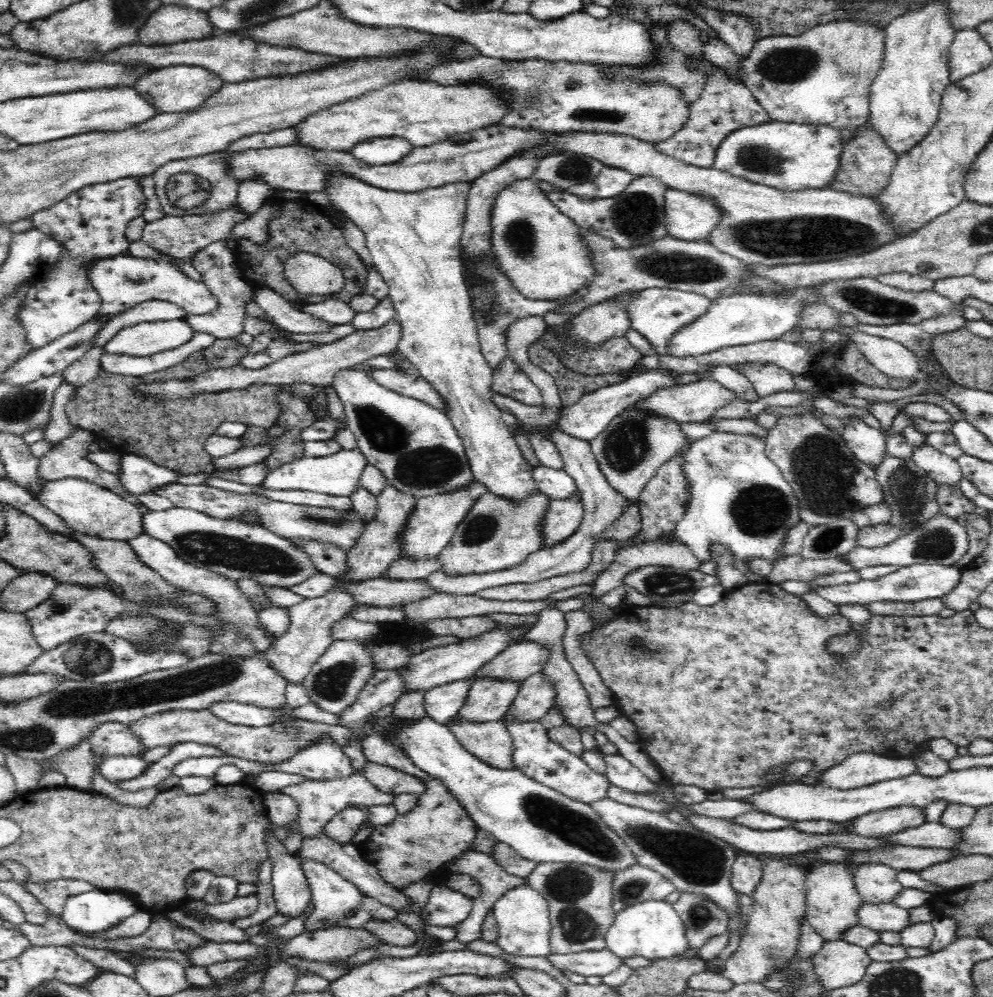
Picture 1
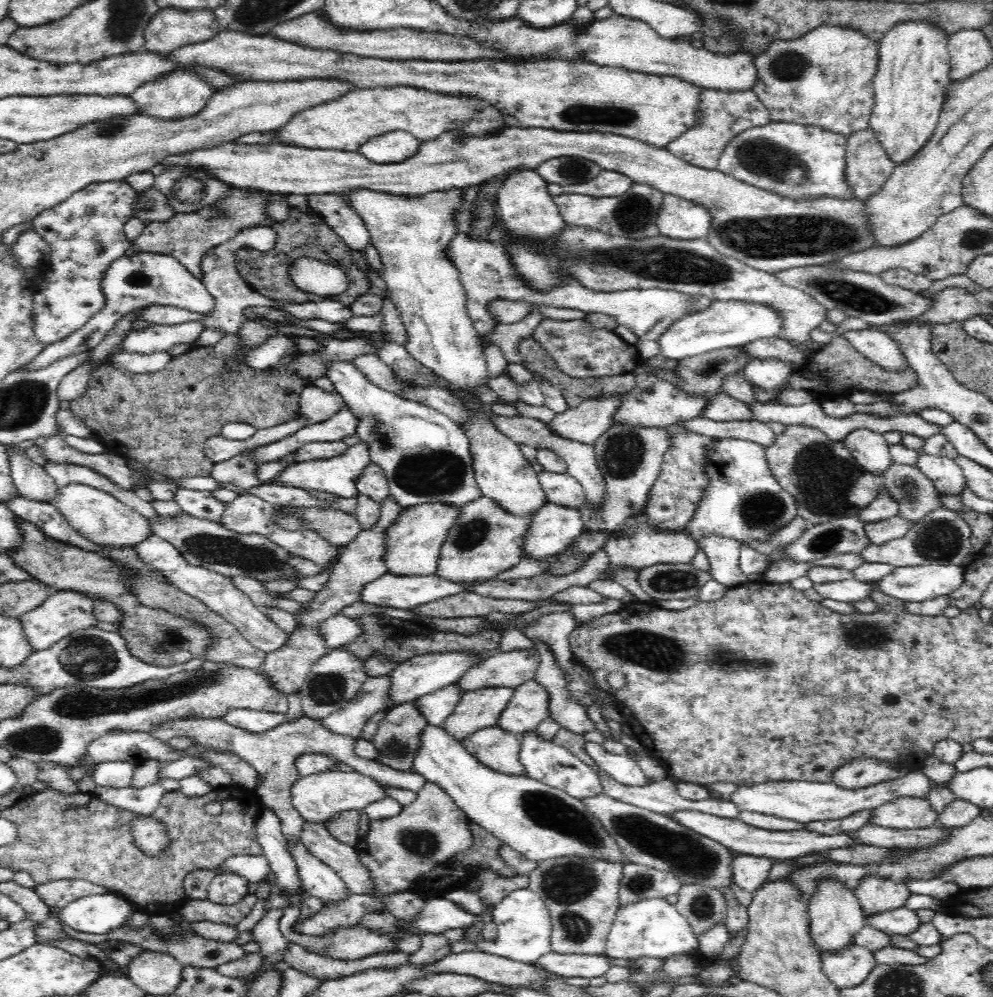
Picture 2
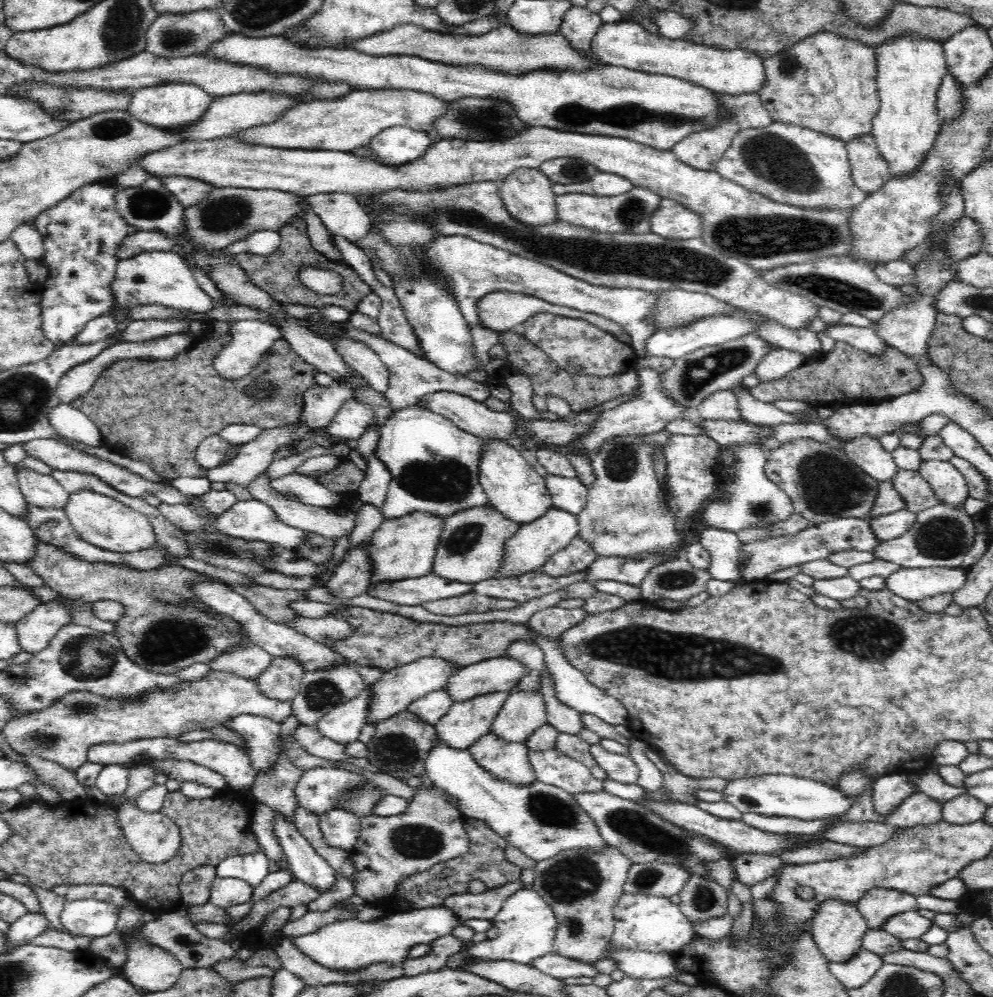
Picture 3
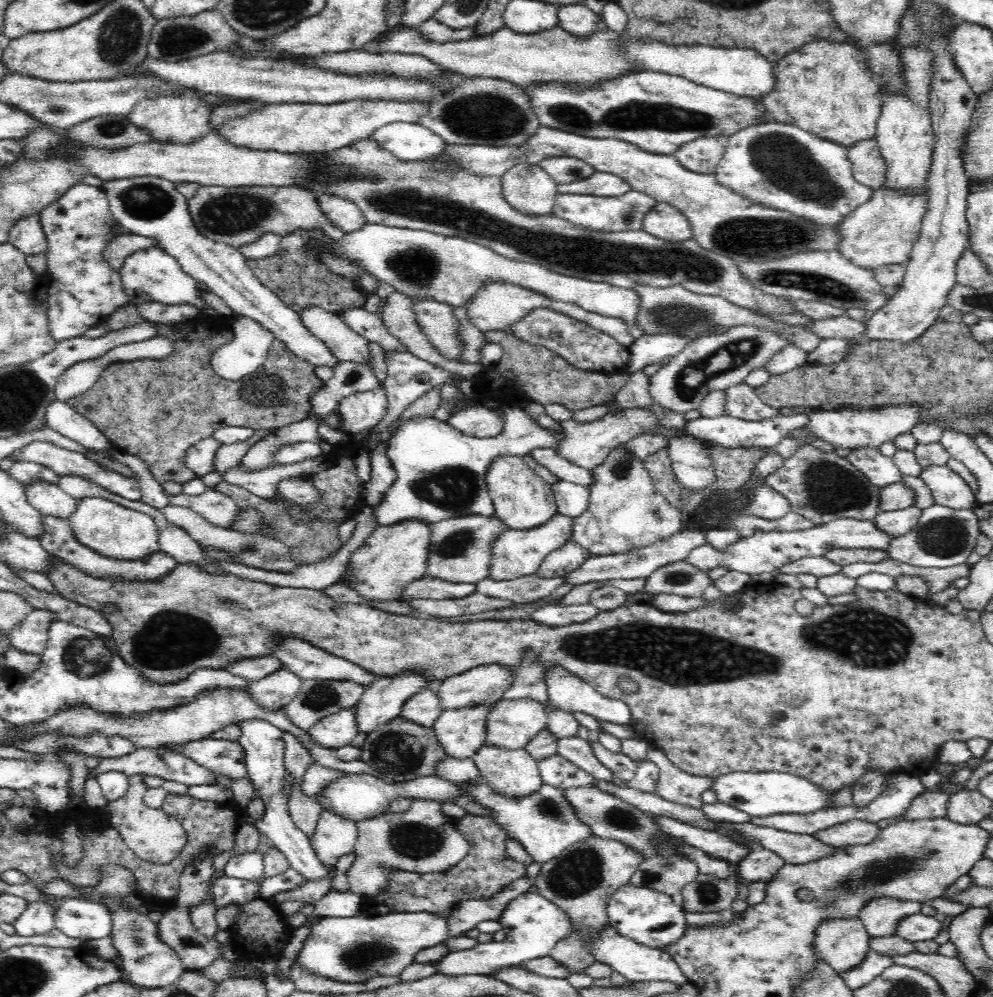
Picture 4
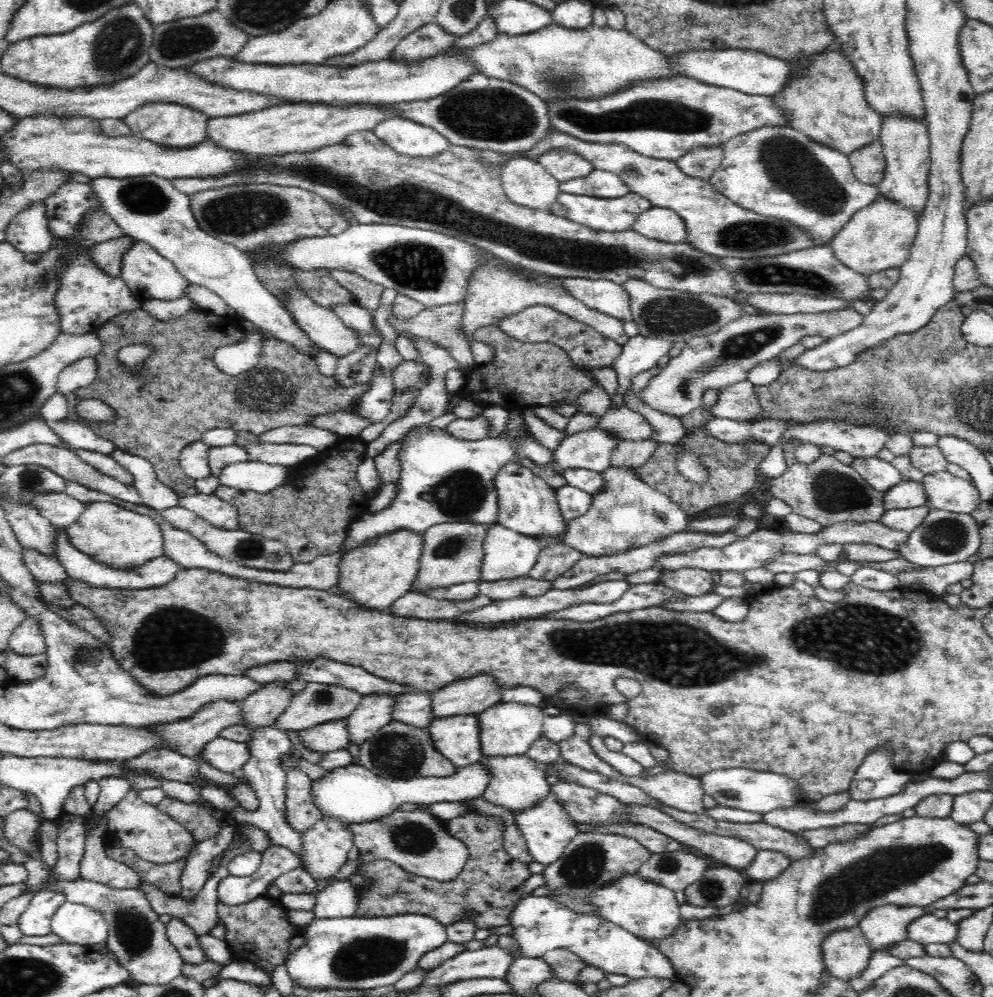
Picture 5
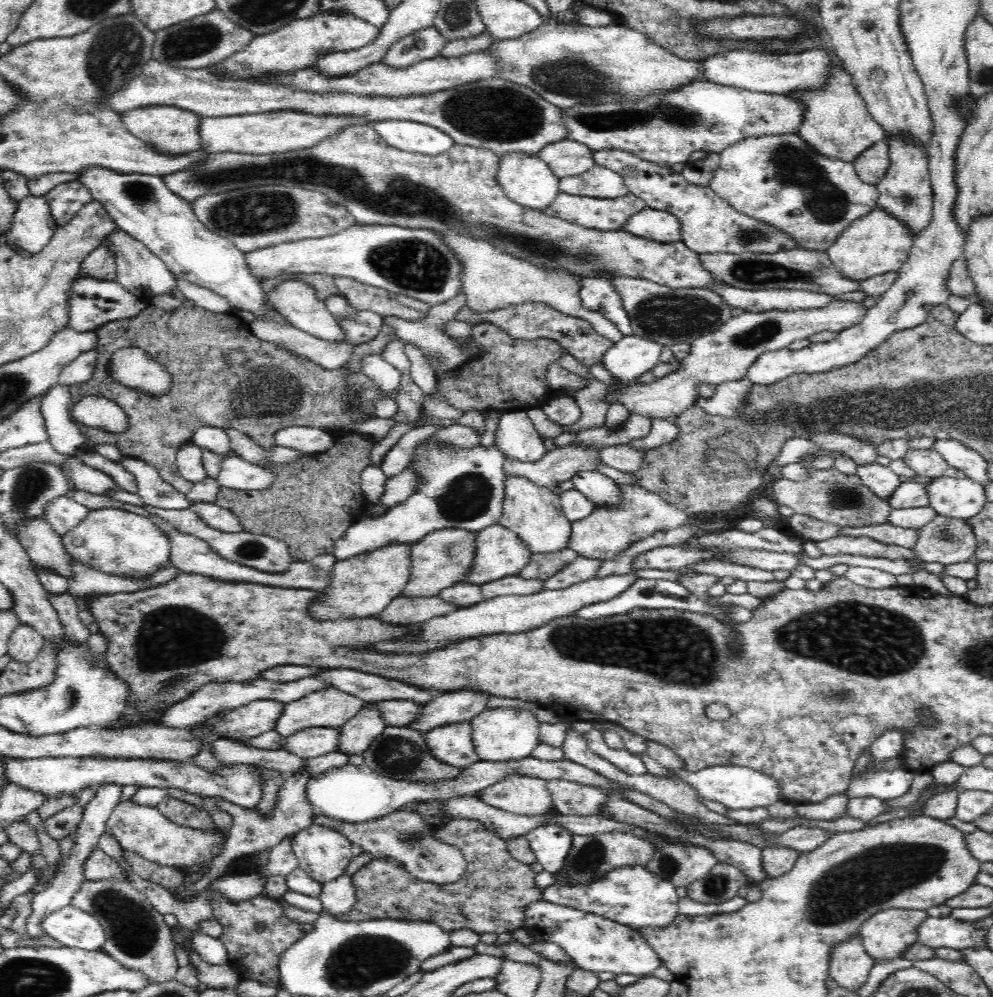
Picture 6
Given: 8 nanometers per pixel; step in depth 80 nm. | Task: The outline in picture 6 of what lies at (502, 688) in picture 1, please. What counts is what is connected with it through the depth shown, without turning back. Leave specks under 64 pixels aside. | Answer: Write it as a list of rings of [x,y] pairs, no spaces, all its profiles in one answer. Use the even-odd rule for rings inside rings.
[[[470,721],[434,728],[425,738],[428,751],[446,765],[462,770],[479,762]]]

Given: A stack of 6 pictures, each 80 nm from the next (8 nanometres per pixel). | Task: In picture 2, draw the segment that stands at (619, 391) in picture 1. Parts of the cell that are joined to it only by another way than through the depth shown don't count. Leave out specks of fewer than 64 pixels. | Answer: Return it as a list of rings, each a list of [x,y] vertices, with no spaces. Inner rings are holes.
[[[619,394],[584,400],[574,408],[556,413],[548,425],[566,439],[593,445],[611,427],[612,418],[624,400]]]

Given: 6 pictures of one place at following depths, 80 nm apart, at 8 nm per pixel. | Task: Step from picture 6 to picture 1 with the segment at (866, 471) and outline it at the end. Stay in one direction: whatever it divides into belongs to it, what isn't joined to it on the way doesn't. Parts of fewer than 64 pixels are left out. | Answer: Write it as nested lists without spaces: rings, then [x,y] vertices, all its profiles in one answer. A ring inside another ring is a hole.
[[[852,417],[842,428],[842,438],[852,453],[860,461],[876,468],[887,452],[887,444],[883,431],[875,429],[860,417]]]

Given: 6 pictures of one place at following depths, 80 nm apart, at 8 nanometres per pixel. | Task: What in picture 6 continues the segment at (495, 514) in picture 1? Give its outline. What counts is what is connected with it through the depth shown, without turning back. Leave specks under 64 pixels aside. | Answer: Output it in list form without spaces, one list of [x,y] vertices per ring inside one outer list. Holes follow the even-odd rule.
[[[442,528],[421,538],[410,548],[410,580],[402,595],[409,597],[433,597],[441,590],[464,581],[470,574],[476,552],[477,532],[462,528]]]

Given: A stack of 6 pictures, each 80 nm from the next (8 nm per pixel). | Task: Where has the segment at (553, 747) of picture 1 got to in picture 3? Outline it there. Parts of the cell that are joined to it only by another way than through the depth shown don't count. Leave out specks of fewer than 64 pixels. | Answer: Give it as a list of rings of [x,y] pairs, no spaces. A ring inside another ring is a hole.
[[[556,747],[546,752],[535,752],[529,748],[528,759],[540,782],[562,788],[572,795],[603,791],[603,781],[594,778],[590,768],[569,758]]]

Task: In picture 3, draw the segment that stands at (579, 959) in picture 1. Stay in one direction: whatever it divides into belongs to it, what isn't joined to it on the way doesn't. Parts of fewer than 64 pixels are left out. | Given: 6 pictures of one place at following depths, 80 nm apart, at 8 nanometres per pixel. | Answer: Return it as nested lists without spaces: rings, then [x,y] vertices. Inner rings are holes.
[[[548,953],[531,962],[535,969],[557,979],[570,978],[570,976],[598,976],[598,968],[594,963]]]

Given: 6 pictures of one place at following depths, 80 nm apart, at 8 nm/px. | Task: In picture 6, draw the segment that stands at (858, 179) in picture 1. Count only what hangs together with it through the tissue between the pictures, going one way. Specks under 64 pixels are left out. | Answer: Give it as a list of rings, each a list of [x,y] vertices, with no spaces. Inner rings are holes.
[[[878,141],[873,144],[858,155],[852,163],[860,180],[866,181],[866,184],[877,185],[886,174],[890,164],[887,141]]]

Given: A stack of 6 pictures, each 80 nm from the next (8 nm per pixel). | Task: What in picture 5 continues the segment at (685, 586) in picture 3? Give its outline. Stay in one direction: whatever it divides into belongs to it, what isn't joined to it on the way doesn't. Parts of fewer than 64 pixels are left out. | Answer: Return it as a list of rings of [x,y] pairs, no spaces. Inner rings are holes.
[[[679,568],[678,570],[660,570],[661,577],[657,582],[688,596],[702,596],[711,592],[712,571],[702,570],[701,568]]]

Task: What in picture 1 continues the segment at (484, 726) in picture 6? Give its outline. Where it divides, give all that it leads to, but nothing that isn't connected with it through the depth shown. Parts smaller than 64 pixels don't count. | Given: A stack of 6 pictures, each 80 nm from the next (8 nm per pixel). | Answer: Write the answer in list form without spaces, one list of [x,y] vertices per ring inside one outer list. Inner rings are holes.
[[[542,671],[535,672],[521,682],[520,690],[505,715],[508,721],[540,721],[554,707],[556,689],[552,679],[548,679]]]

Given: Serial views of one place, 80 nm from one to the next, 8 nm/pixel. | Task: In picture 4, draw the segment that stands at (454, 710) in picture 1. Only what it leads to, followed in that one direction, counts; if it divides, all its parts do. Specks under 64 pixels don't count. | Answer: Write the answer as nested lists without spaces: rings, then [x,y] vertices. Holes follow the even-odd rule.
[[[432,688],[410,696],[402,708],[402,717],[426,728],[434,727],[435,720],[442,714],[440,695]]]

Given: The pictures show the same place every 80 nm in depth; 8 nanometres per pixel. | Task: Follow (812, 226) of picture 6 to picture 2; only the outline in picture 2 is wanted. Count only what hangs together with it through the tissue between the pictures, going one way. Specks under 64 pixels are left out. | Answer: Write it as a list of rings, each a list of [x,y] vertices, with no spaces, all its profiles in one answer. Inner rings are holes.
[[[772,121],[761,127],[748,128],[733,136],[720,155],[717,169],[752,186],[772,191],[783,197],[836,197],[855,199],[845,181],[847,136],[814,125]]]

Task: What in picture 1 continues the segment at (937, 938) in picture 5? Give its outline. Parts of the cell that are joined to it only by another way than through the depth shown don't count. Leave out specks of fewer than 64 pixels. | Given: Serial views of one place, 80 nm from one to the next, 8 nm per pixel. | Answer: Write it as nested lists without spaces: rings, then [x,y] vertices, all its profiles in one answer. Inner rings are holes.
[[[864,901],[857,910],[859,924],[875,931],[900,932],[908,921],[908,910],[894,903],[872,904]]]

